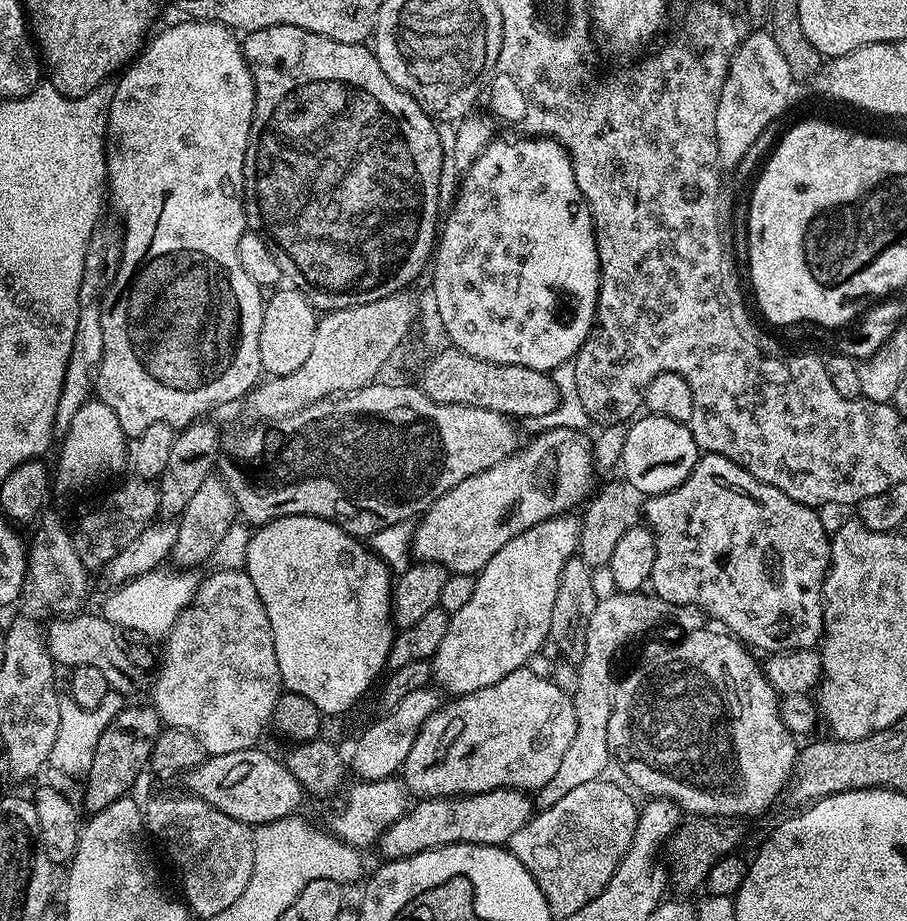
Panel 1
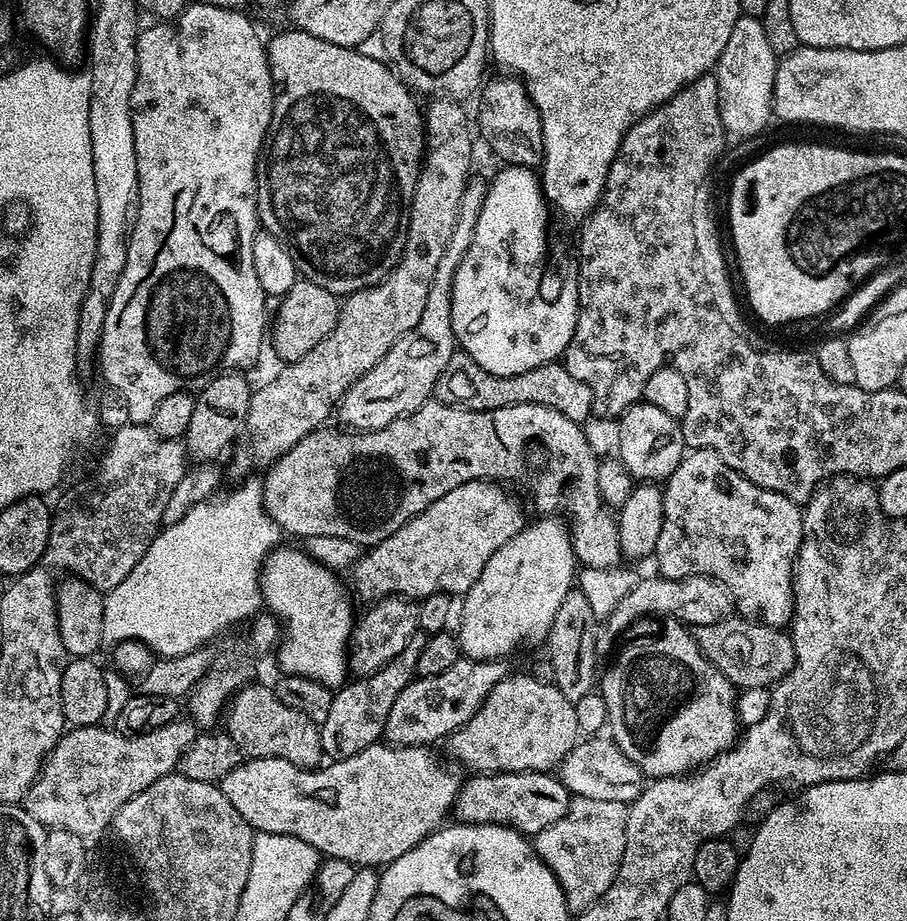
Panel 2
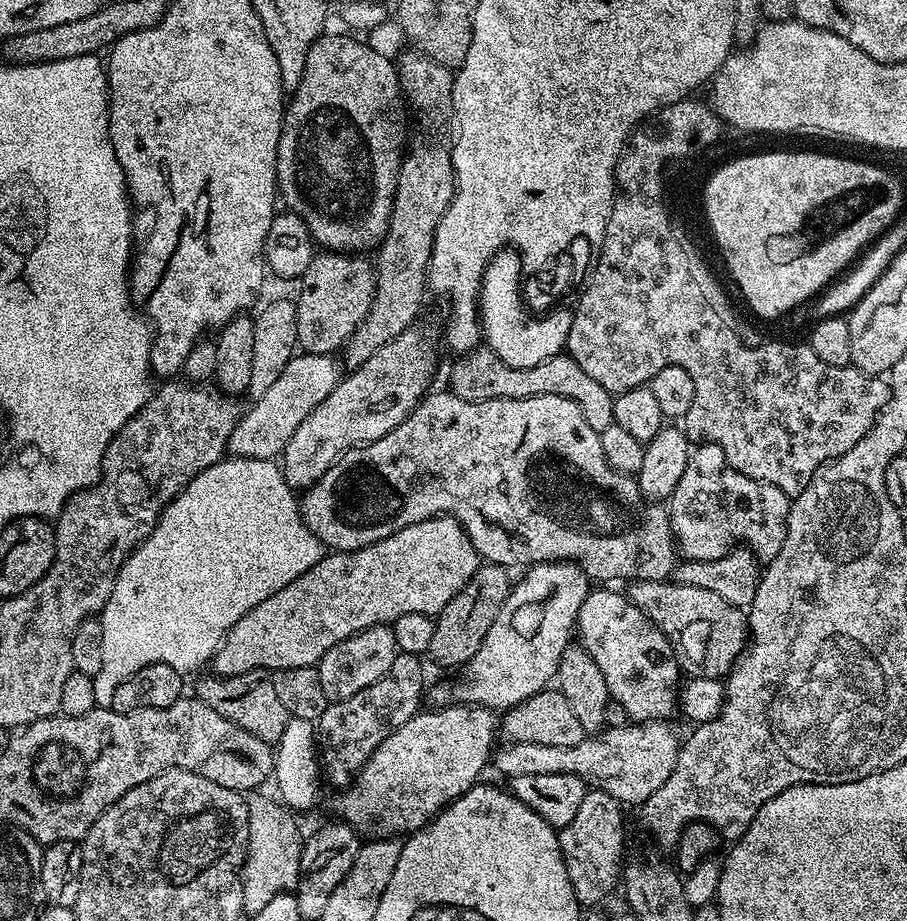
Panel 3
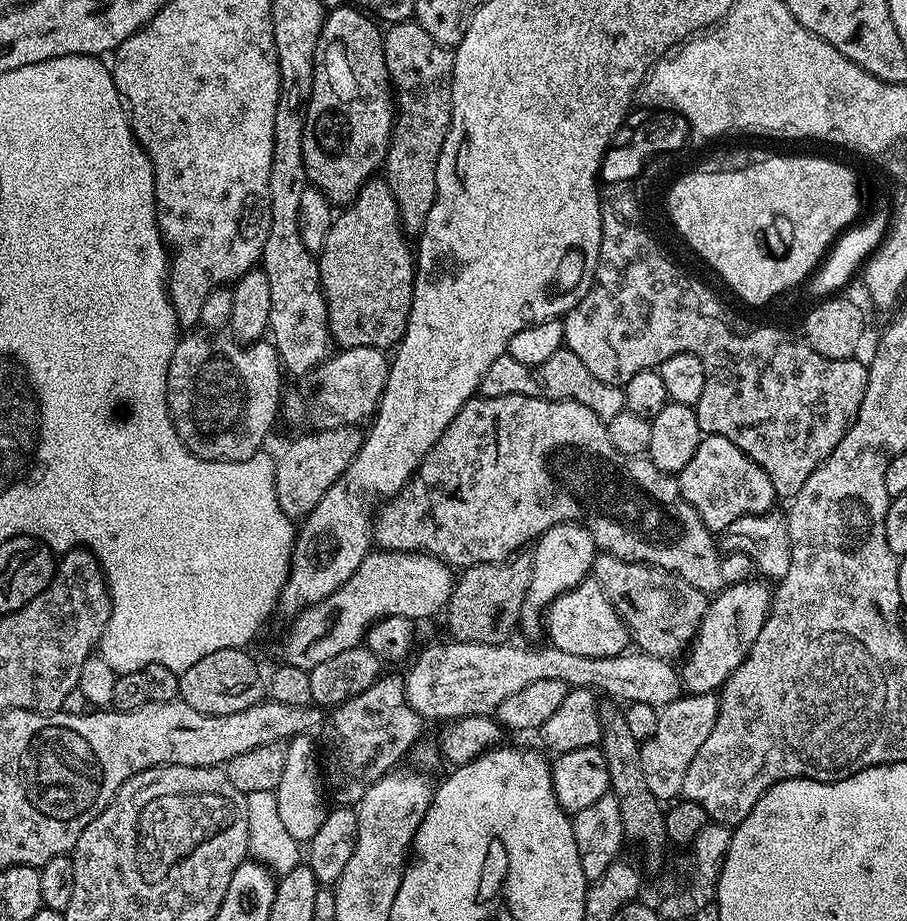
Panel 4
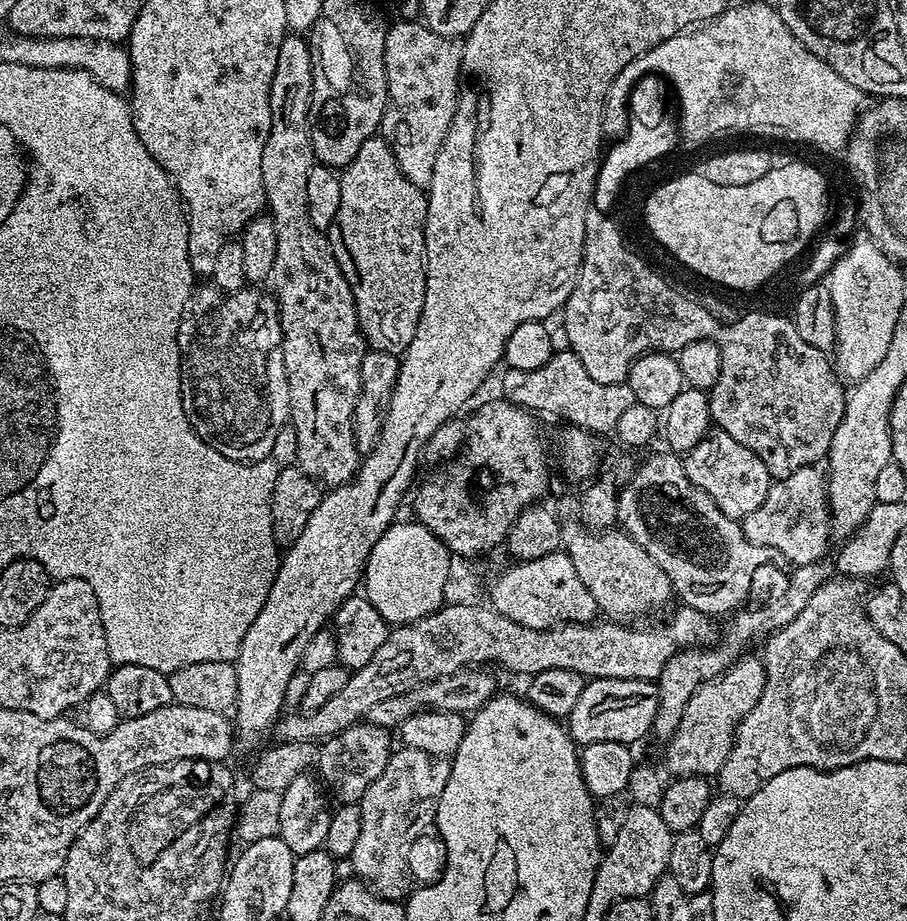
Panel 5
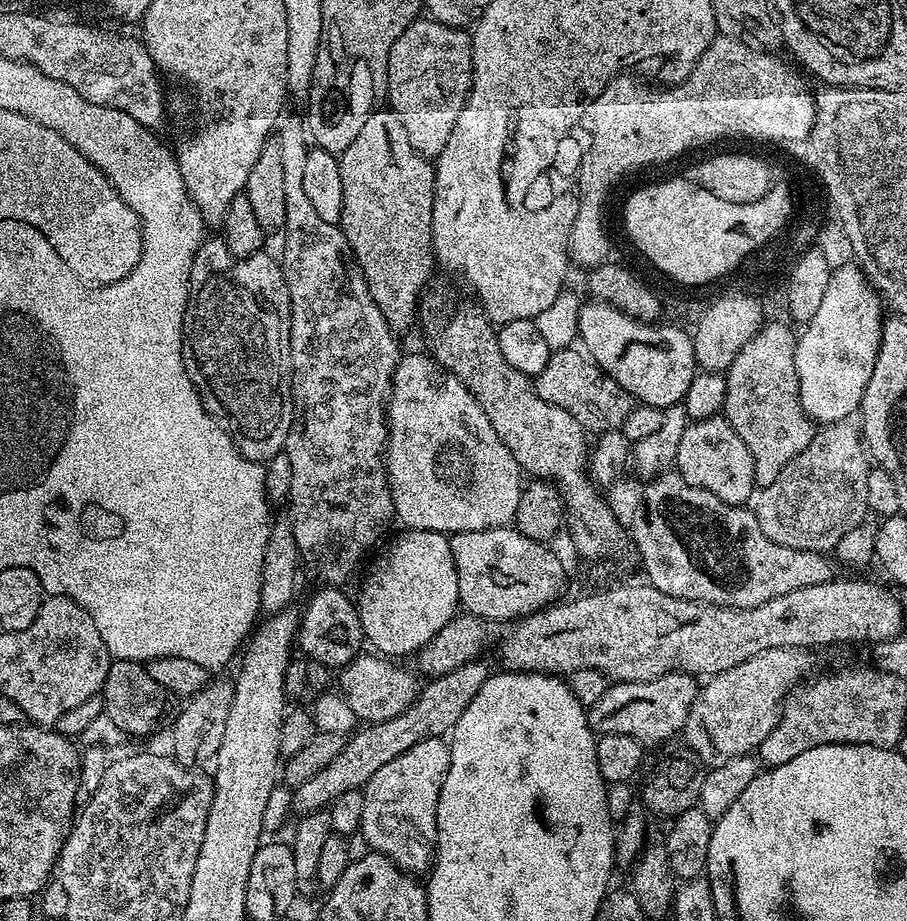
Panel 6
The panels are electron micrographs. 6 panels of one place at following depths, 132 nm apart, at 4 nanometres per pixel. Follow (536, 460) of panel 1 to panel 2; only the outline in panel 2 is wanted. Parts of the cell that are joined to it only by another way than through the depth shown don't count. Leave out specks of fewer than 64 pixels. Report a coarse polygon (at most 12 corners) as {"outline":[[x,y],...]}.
{"outline":[[471,480],[353,563],[367,602],[465,594],[526,524]]}

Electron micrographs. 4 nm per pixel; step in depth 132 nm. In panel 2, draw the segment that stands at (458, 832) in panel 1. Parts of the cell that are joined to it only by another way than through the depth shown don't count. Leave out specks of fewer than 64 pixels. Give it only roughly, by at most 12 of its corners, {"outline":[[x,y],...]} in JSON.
{"outline":[[547,772],[472,774],[462,824],[505,824],[534,838],[568,813]]}

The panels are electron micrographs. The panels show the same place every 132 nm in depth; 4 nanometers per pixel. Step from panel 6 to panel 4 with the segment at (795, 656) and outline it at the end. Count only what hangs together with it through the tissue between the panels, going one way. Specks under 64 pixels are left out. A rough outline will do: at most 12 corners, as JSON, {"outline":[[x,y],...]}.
{"outline":[[684,694],[664,705],[640,745],[656,800],[683,793],[710,738],[718,700]]}

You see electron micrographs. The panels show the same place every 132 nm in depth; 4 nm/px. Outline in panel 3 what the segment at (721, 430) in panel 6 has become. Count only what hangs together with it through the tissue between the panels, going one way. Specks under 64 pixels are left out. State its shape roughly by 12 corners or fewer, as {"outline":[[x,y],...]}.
{"outline":[[691,449],[667,501],[684,560],[782,550],[790,498]]}

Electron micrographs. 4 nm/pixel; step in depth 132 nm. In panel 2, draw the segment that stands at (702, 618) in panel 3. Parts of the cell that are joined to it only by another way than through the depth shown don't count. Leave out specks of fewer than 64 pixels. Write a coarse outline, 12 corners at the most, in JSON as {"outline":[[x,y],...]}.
{"outline":[[733,614],[699,629],[704,656],[737,689],[771,689],[792,637]]}

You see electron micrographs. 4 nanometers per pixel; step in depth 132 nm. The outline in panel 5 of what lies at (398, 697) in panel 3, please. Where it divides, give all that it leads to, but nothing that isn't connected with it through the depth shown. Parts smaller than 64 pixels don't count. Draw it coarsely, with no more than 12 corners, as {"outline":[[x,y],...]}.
{"outline":[[361,722],[323,741],[316,766],[339,805],[359,803],[394,751]]}

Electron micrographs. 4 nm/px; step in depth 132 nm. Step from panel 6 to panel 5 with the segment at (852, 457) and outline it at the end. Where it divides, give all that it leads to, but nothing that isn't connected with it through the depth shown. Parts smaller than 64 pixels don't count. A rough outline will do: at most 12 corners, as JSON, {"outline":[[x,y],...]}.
{"outline":[[825,473],[779,477],[745,538],[789,565],[821,563],[832,532]]}

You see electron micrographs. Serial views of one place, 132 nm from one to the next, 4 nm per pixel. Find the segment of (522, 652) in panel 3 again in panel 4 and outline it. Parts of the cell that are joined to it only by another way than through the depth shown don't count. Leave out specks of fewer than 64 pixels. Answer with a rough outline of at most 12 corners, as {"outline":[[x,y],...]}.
{"outline":[[579,522],[535,541],[520,611],[528,636],[562,594],[589,579],[598,549]]}

